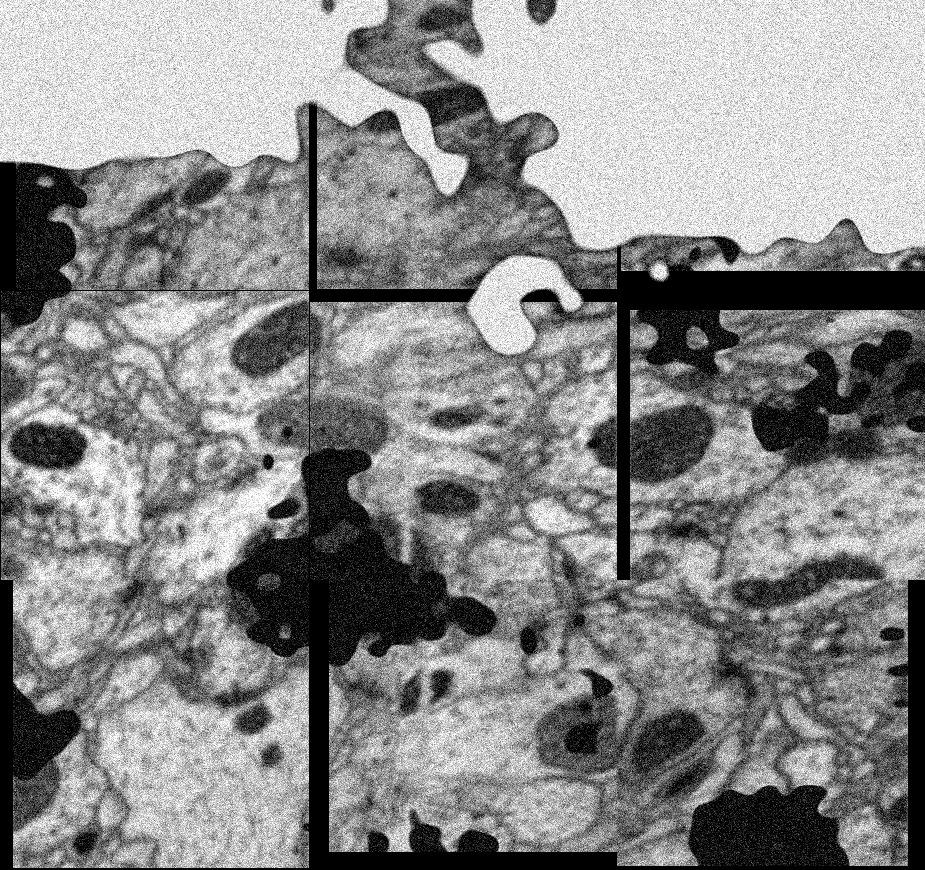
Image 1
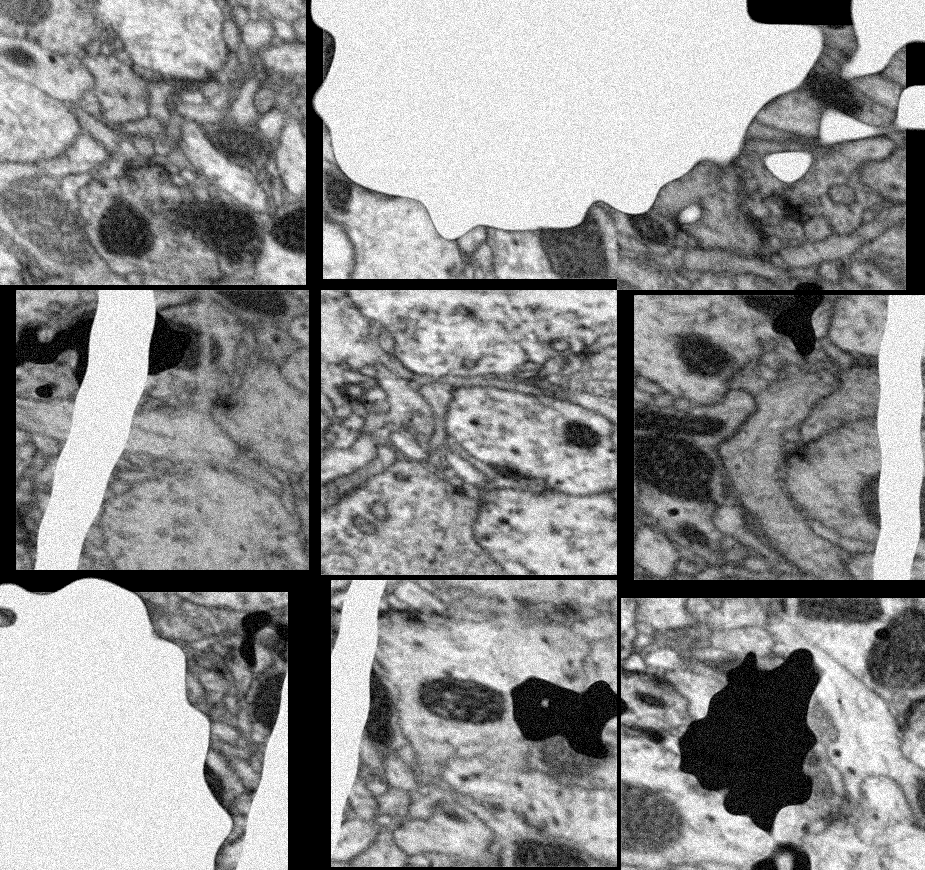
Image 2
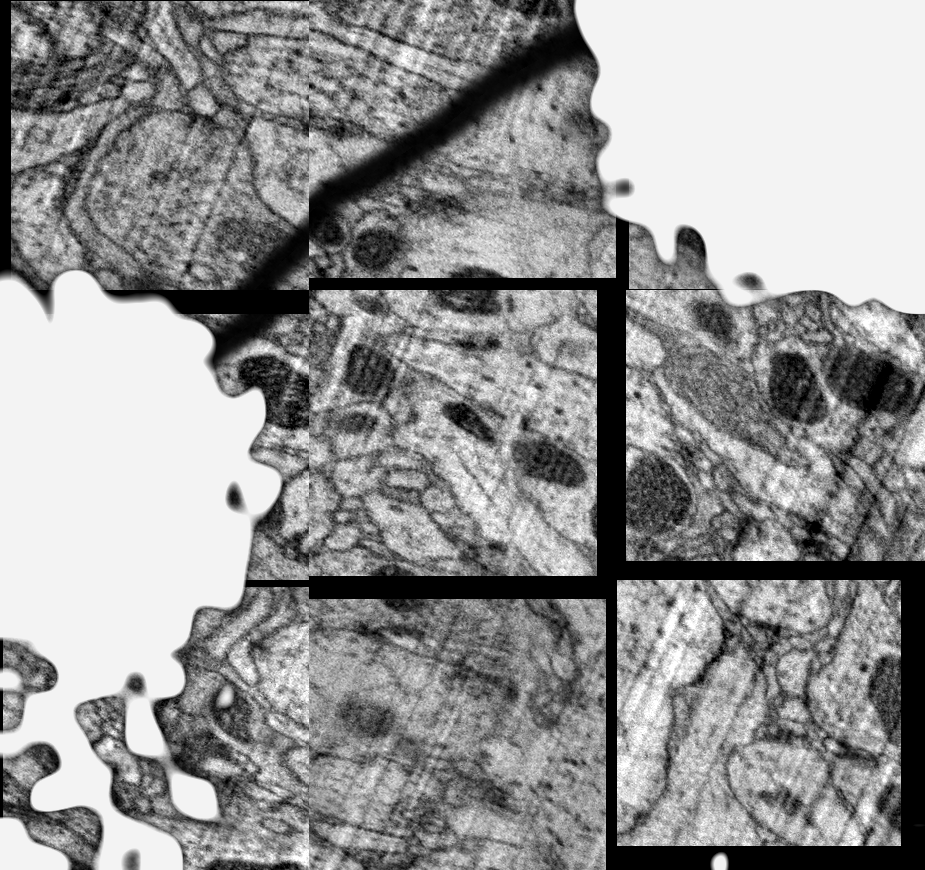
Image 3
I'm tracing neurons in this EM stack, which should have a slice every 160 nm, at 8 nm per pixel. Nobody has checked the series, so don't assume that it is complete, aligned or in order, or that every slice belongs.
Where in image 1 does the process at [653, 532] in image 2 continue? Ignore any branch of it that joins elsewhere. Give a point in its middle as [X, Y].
[811, 765]

